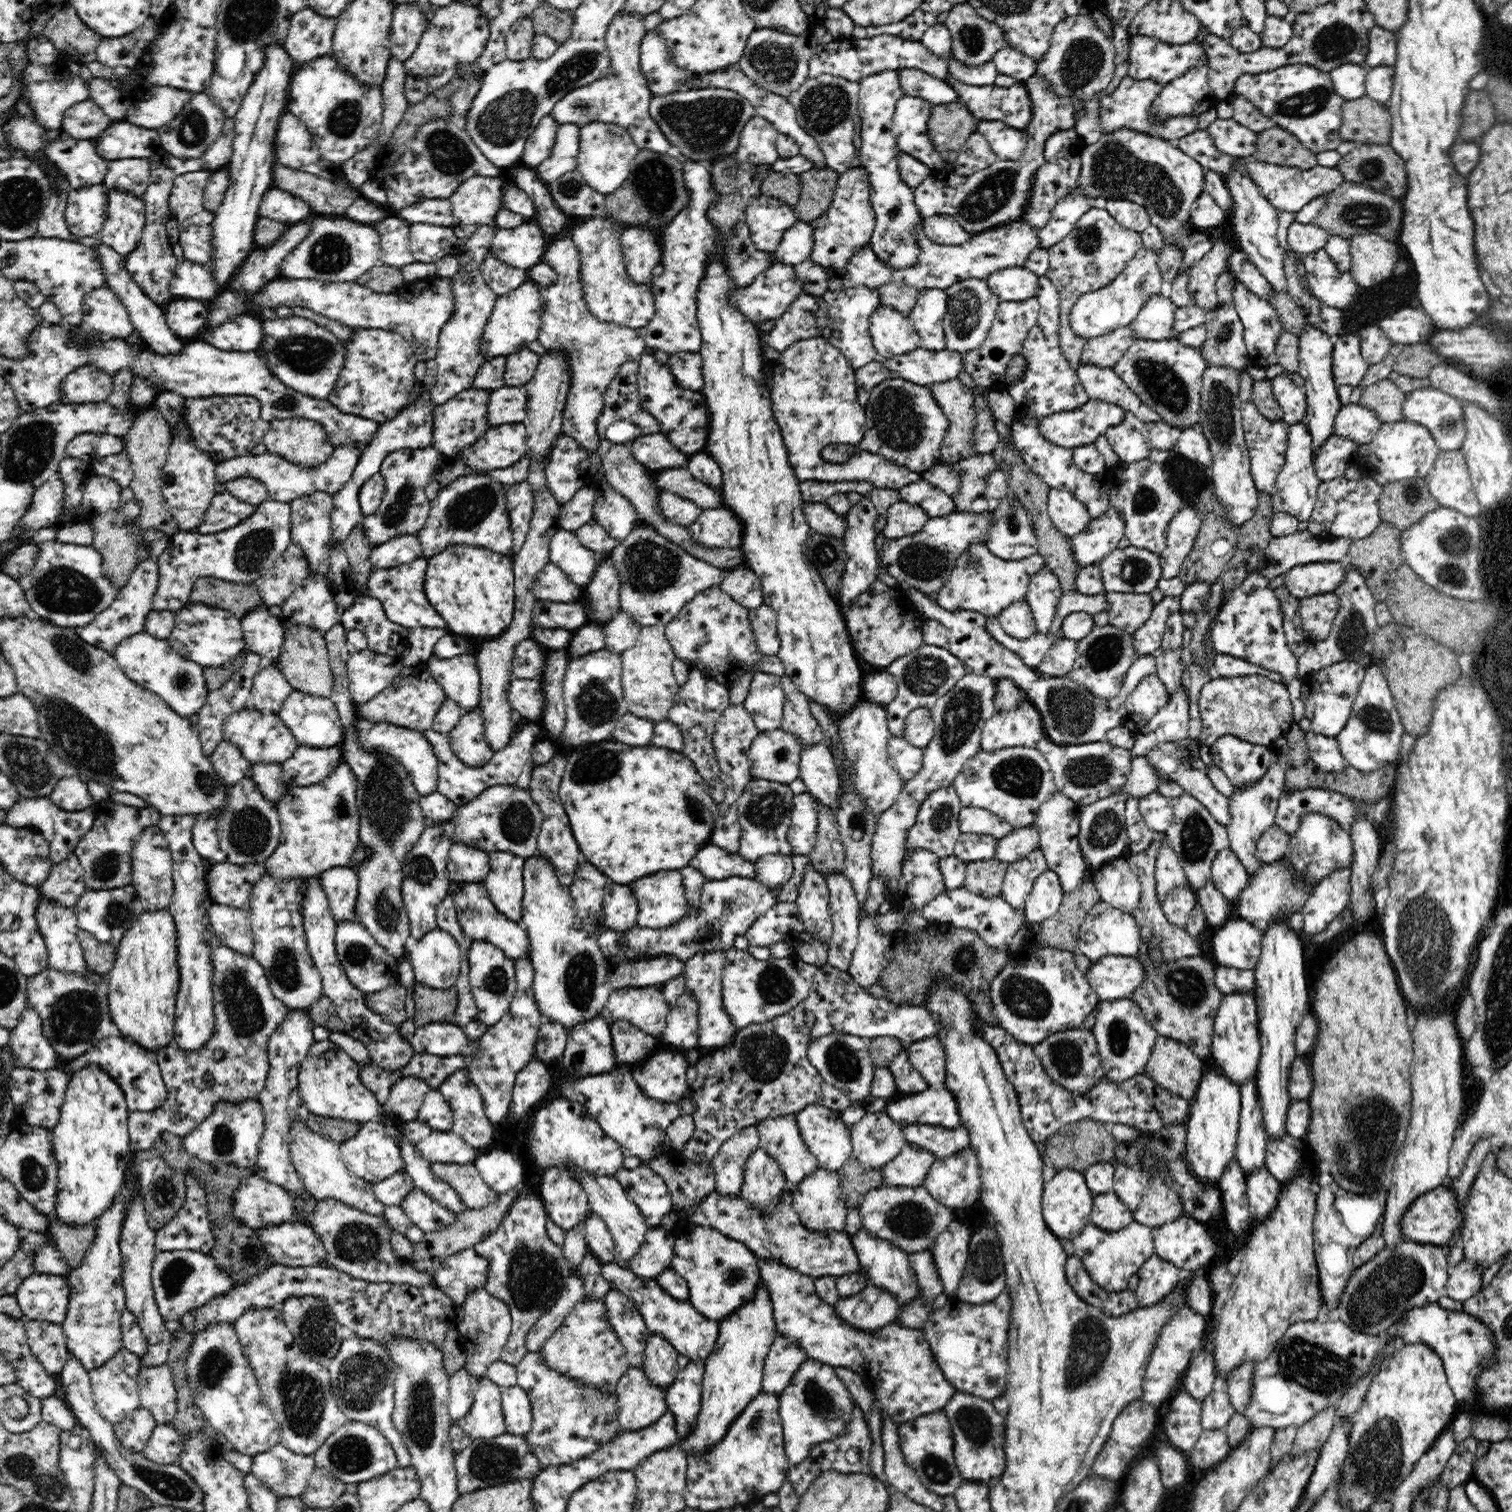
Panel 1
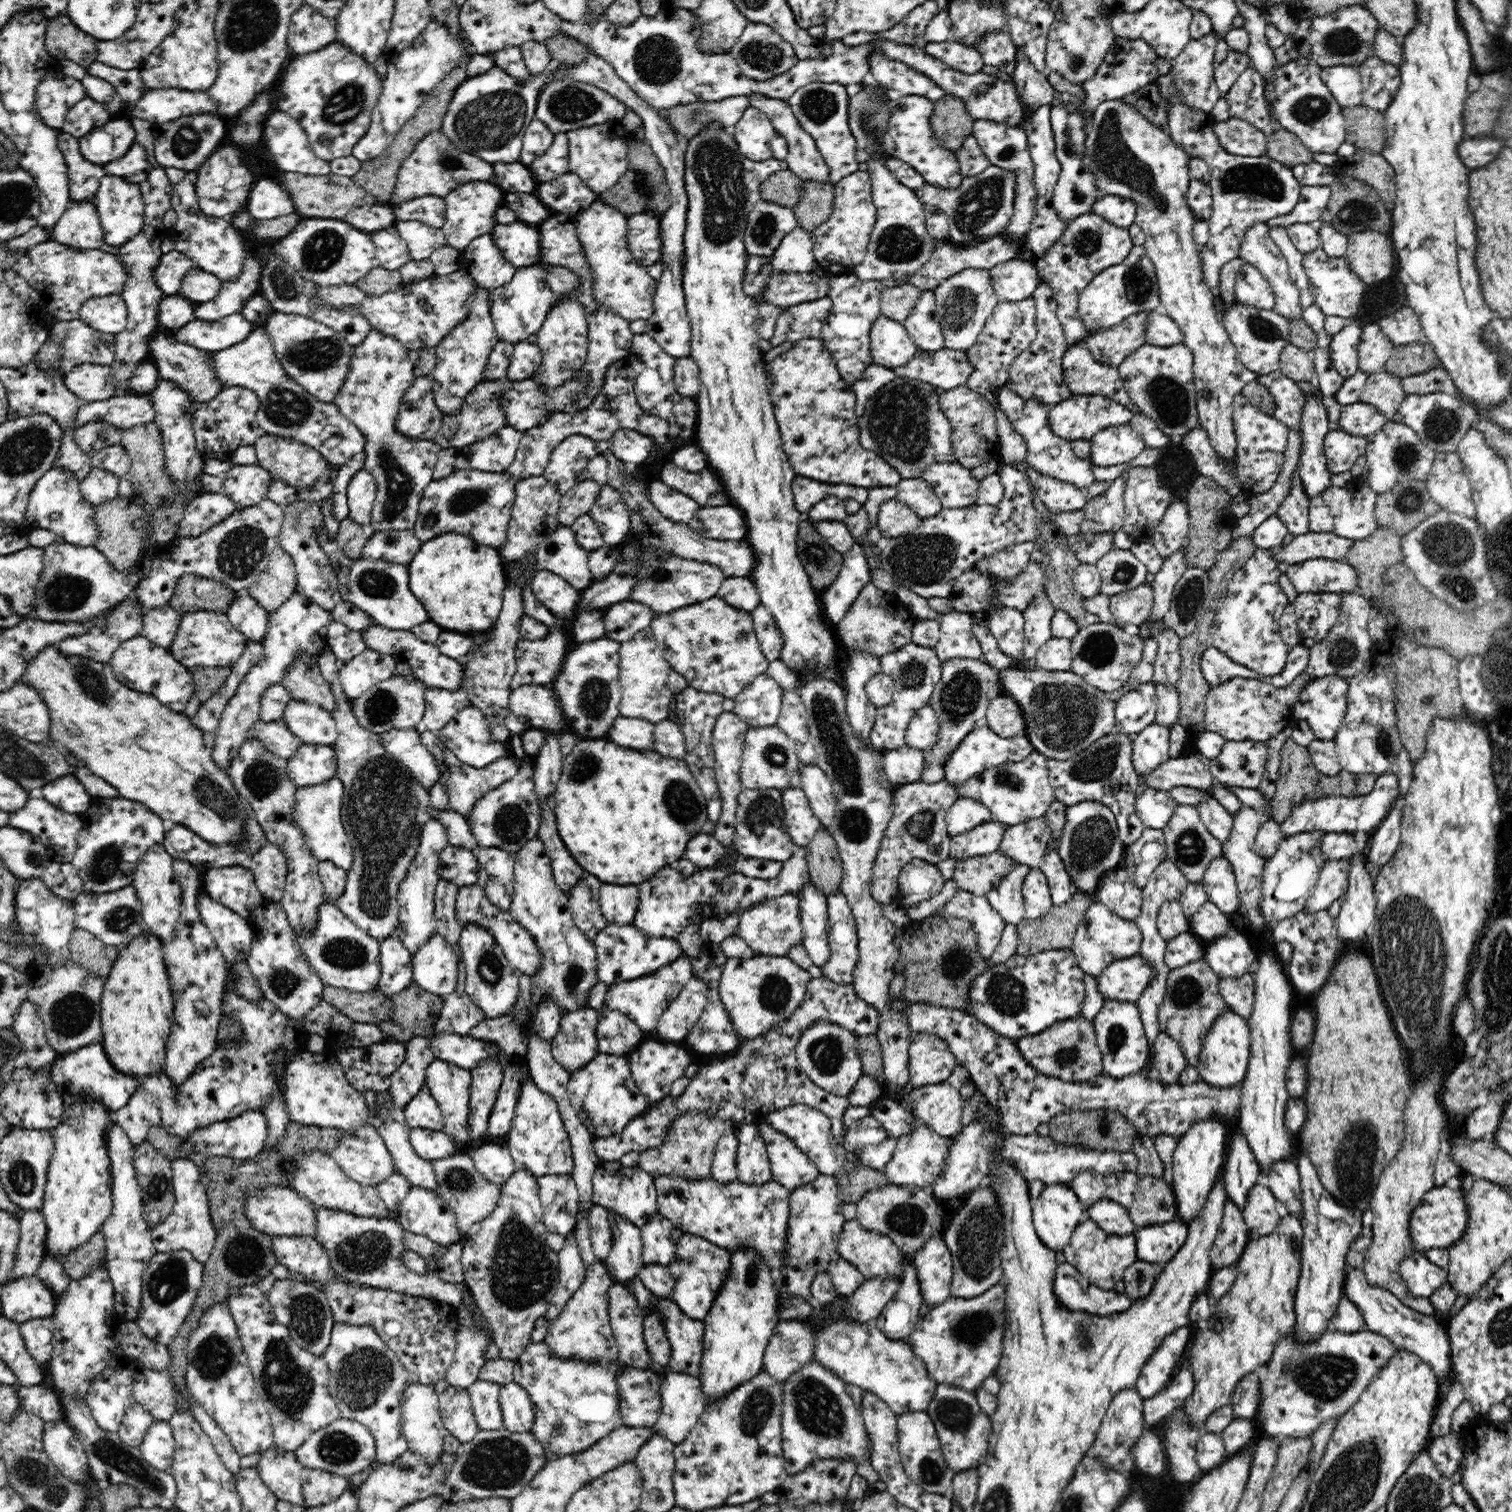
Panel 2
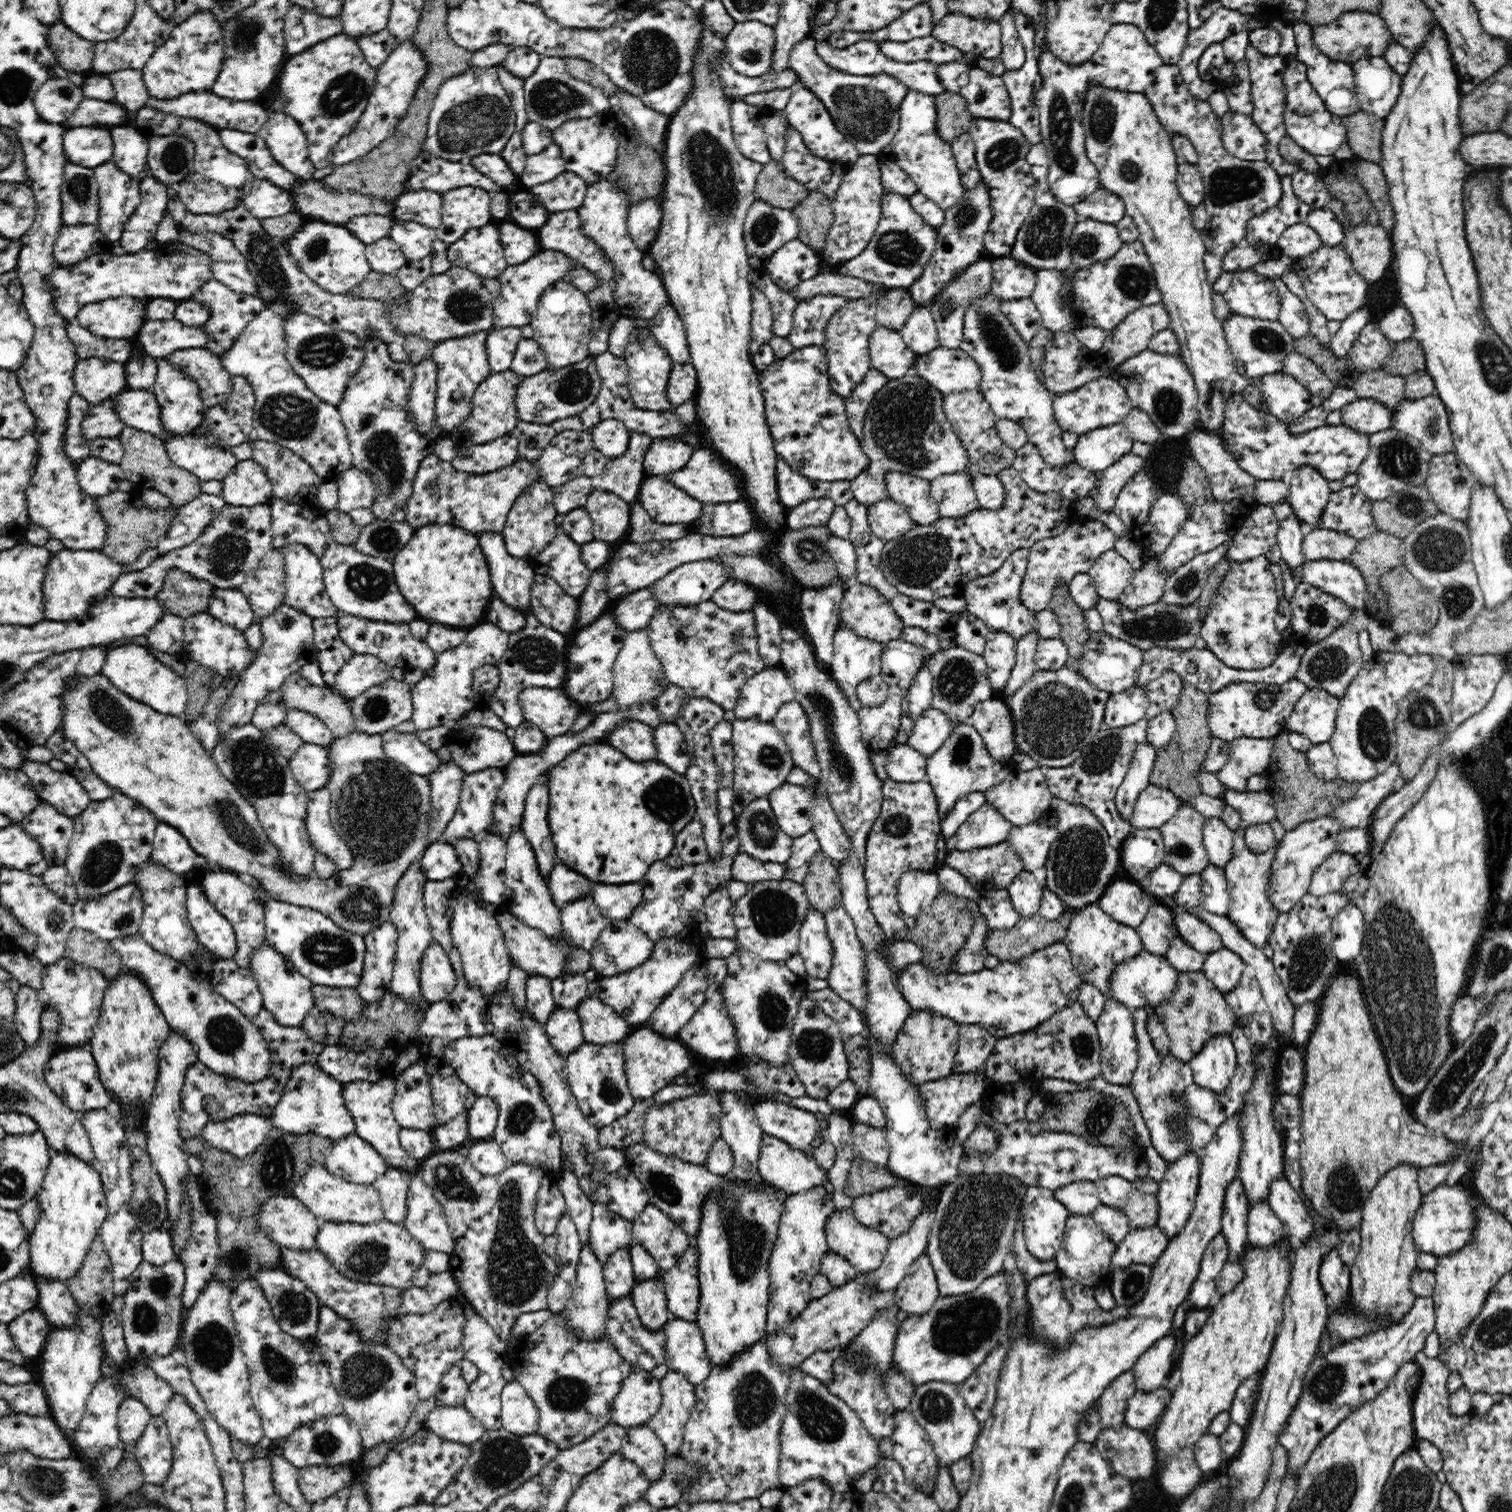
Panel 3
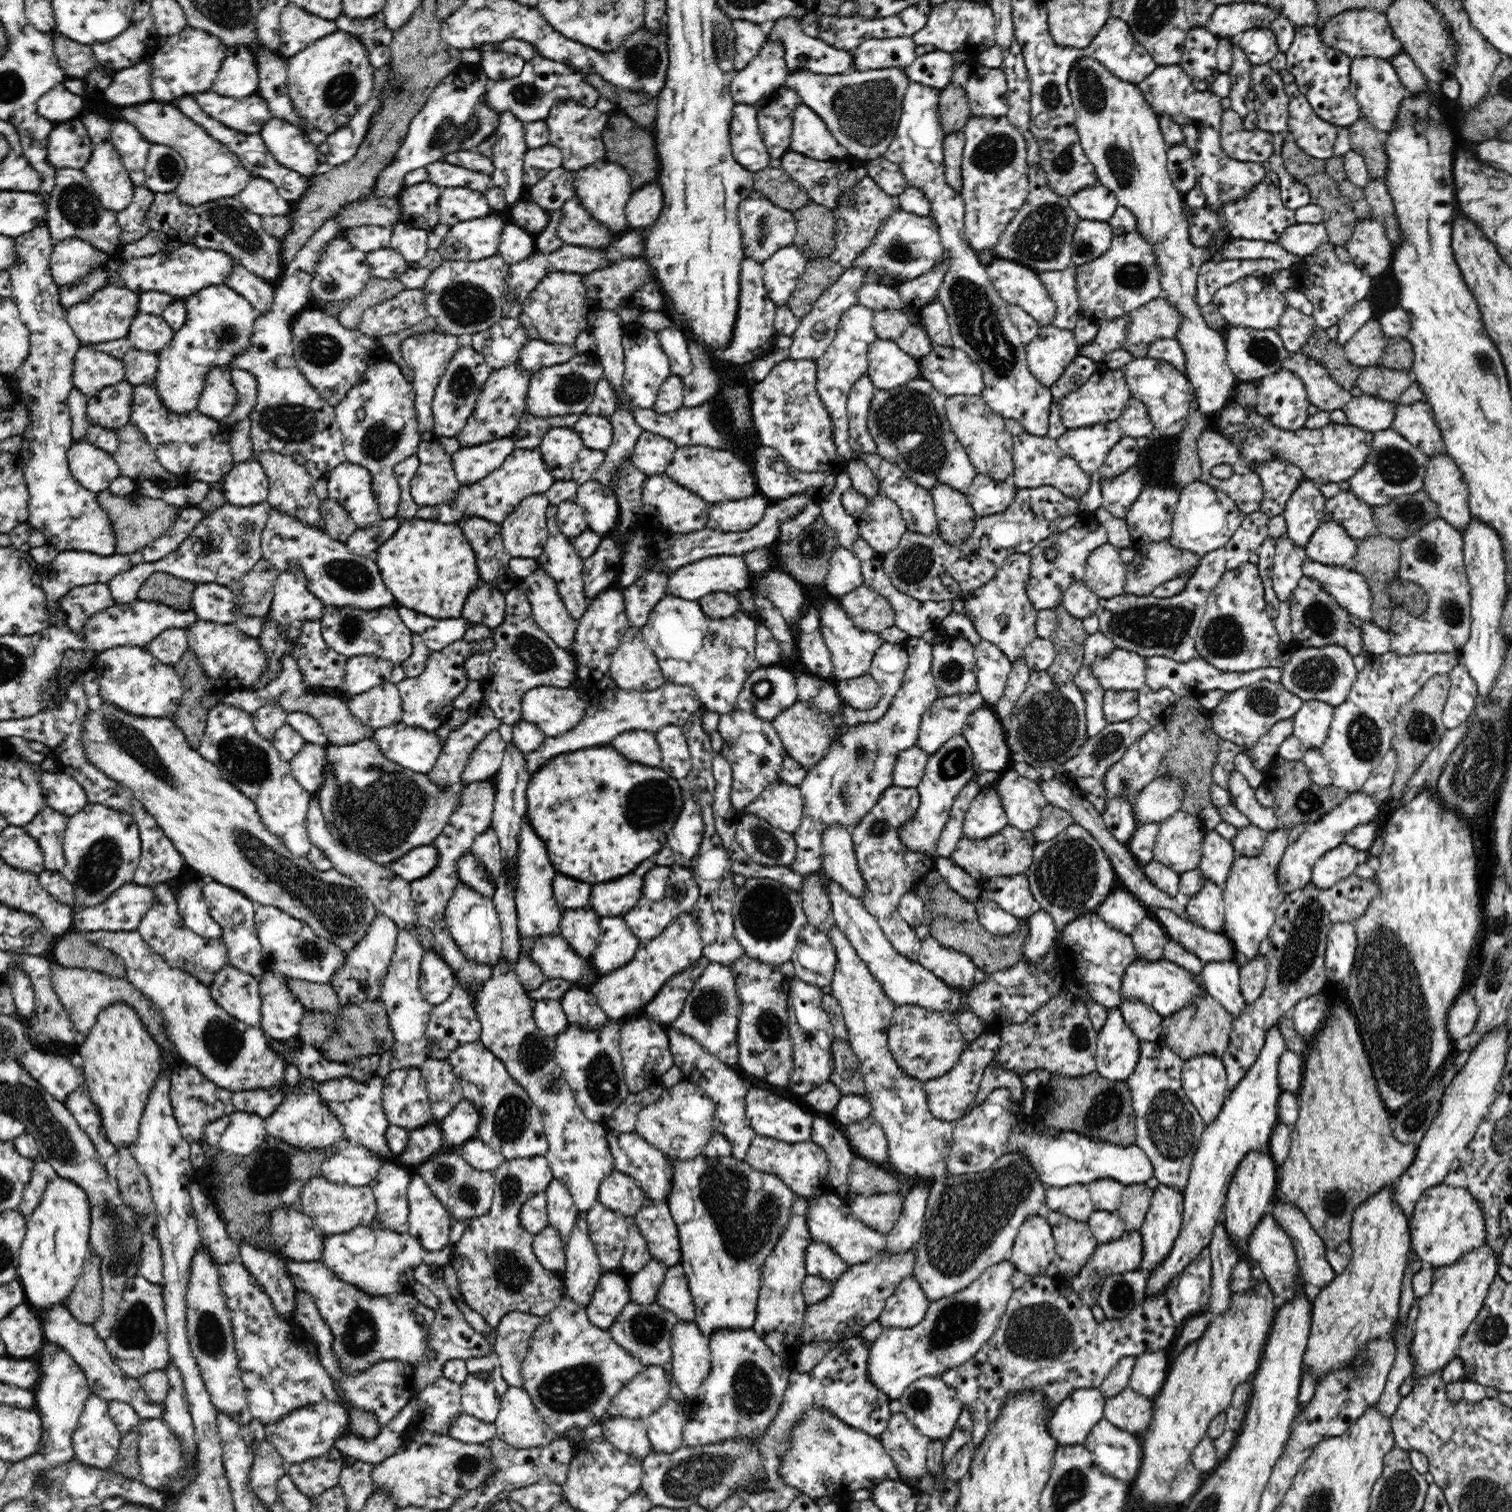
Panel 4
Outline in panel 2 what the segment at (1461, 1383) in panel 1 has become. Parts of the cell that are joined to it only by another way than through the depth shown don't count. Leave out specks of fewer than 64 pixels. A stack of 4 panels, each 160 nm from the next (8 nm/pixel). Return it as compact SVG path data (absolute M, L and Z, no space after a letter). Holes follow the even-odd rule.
M1345 1266L1342 1296L1350 1299L1354 1303L1354 1307L1362 1313L1364 1325L1368 1327L1368 1331L1390 1339L1400 1350L1408 1351L1421 1357L1422 1361L1432 1367L1438 1379L1450 1378L1452 1367L1450 1367L1450 1346L1448 1331L1446 1331L1446 1321L1438 1321L1432 1315L1425 1315L1408 1309L1390 1291L1370 1285L1366 1281L1362 1269Z

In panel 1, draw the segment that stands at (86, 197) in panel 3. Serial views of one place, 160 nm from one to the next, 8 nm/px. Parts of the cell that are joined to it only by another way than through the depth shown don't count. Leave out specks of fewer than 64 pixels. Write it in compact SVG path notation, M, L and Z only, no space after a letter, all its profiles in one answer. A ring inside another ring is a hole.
M62 127L48 132L48 146L45 148L47 158L64 174L69 190L78 190L85 186L102 185L107 173L108 161L96 153L92 139L72 138Z

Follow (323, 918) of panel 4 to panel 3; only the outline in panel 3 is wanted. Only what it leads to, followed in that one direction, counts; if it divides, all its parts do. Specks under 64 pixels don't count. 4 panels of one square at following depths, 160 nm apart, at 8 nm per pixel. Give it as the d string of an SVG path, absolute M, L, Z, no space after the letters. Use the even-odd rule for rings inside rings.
M100 674L82 677L71 691L63 694L63 699L64 724L61 728L66 739L73 742L106 785L148 809L158 821L169 824L186 837L195 854L206 859L206 872L224 870L238 876L250 876L258 881L258 888L269 899L310 907L350 933L364 936L382 922L389 921L396 884L429 845L432 802L428 778L411 773L387 758L380 735L356 731L333 740L328 747L331 772L326 788L331 795L330 822L334 824L337 835L352 845L355 859L350 870L338 869L334 875L320 878L315 872L312 875L294 875L282 865L280 850L272 844L257 819L255 806L222 774L182 717L159 713L146 703L130 699Z

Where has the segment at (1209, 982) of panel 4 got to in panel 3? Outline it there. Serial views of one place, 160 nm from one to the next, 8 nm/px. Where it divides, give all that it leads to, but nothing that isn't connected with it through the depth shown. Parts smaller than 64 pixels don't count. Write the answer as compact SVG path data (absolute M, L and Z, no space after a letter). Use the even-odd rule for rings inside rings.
M1222 947L1205 957L1201 971L1225 996L1238 984L1241 976L1248 969L1247 964L1236 953Z

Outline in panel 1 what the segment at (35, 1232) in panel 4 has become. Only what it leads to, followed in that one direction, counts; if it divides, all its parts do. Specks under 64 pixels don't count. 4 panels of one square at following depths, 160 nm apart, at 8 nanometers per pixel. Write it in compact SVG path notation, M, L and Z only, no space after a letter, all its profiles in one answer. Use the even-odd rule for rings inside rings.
M98 1065L75 1072L68 1083L57 1125L51 1129L58 1165L57 1204L52 1218L69 1228L95 1224L114 1206L128 1162L128 1107L122 1089Z

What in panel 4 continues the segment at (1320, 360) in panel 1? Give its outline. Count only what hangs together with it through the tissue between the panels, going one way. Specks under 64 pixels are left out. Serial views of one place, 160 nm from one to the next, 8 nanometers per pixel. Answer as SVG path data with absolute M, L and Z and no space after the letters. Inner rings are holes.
M1304 479L1290 495L1283 516L1286 523L1285 536L1300 549L1308 544L1312 534L1325 520L1326 499L1312 481Z

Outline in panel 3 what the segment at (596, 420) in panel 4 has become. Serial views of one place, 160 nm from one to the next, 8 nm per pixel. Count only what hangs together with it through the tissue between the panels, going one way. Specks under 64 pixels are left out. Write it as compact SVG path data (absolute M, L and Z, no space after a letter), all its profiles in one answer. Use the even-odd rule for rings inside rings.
M616 419L600 420L596 426L590 428L592 444L607 458L616 458L624 454L628 444L628 428Z

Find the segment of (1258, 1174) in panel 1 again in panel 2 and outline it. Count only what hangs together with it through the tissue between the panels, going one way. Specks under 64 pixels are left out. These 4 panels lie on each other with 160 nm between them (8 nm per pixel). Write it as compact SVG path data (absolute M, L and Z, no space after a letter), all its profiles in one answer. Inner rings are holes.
M1256 1183L1249 1192L1243 1218L1250 1234L1268 1236L1280 1224L1280 1214L1276 1211L1277 1199L1268 1187Z

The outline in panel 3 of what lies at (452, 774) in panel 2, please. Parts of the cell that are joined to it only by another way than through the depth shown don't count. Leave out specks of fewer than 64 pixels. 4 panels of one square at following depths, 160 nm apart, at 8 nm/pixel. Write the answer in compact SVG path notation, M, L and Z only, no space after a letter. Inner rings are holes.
M486 768L477 773L465 773L460 801L454 816L450 818L450 822L444 828L444 840L453 846L460 839L477 839L493 824L493 808L498 800L498 792L504 785L504 770L496 768Z

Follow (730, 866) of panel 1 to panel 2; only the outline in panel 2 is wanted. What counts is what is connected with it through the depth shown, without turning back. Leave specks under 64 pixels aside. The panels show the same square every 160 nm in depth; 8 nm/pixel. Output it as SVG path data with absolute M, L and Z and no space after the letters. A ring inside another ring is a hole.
M698 832L686 842L682 857L700 869L715 868L724 858L724 845L711 834Z

